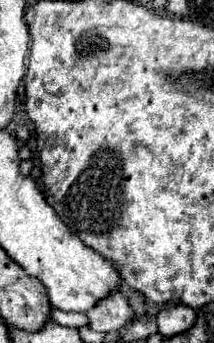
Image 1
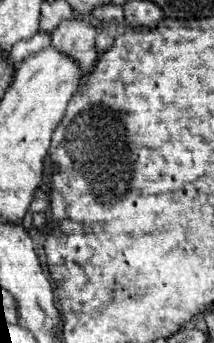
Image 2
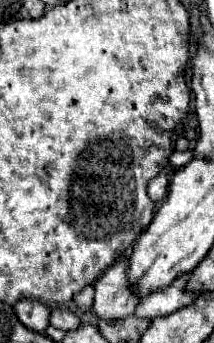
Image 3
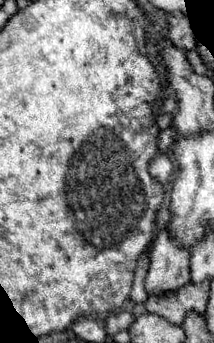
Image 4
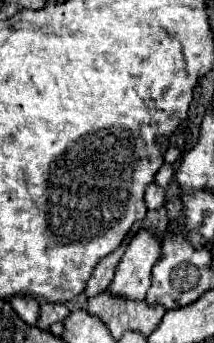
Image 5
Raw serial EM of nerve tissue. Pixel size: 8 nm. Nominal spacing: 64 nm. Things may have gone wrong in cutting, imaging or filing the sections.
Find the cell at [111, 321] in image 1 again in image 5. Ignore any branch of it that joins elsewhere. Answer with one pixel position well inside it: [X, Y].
[132, 281]

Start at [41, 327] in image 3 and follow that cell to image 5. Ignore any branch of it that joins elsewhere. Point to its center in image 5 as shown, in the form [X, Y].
[29, 308]

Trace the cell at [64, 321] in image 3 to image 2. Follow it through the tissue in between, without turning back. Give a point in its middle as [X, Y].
[109, 12]

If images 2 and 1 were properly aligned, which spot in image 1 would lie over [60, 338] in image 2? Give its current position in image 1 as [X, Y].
[24, 20]

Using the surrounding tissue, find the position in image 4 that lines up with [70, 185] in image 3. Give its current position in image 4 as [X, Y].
[78, 201]

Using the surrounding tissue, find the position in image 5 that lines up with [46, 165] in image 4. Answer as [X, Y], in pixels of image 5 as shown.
[55, 140]

